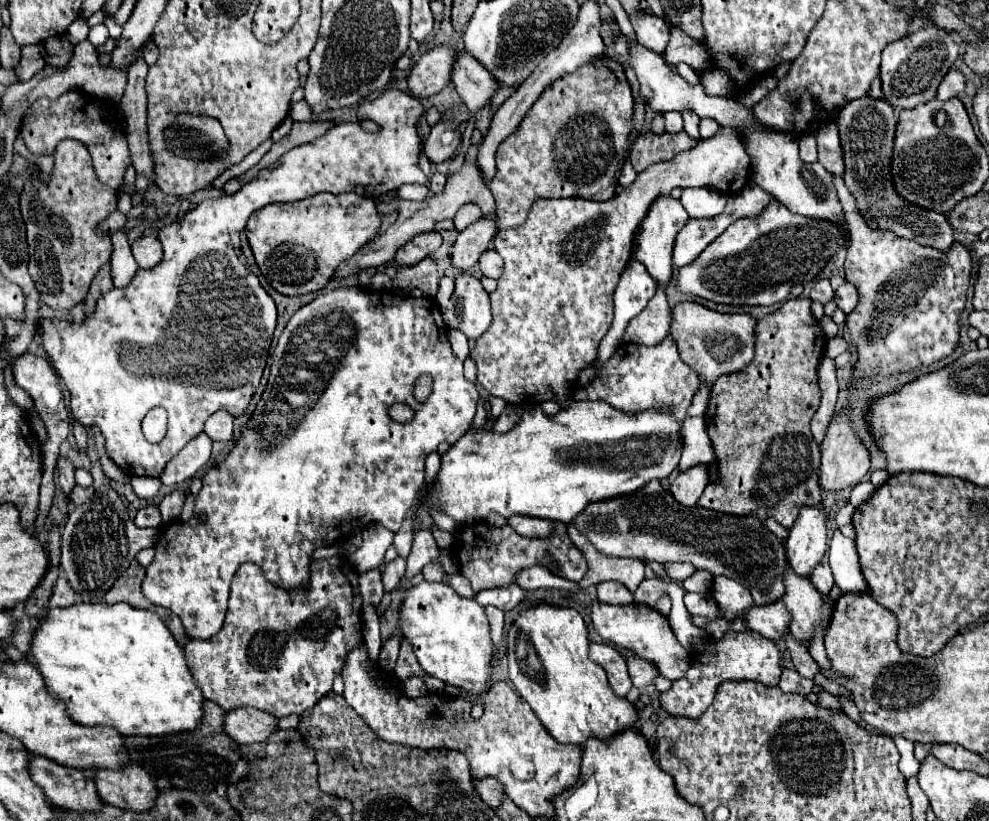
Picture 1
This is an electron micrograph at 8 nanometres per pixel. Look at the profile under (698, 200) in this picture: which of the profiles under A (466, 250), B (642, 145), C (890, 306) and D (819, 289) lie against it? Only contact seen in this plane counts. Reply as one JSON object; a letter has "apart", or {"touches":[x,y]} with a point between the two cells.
{"A":"apart","B":"apart","C":"apart","D":"apart"}

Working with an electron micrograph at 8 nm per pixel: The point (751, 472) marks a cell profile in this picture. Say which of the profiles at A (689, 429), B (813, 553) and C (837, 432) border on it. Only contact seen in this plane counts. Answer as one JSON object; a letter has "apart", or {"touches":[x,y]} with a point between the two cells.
{"A":{"touches":[710,440]},"B":{"touches":[801,508]},"C":{"touches":[819,467]}}

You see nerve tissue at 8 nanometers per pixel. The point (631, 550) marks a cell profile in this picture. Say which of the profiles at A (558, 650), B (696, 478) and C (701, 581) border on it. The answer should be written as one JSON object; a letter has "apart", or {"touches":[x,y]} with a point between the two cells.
{"A":"apart","B":{"touches":[676,500]},"C":{"touches":[706,570]}}

